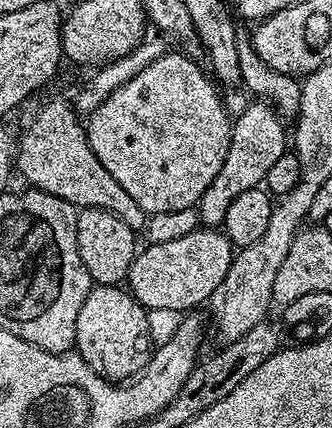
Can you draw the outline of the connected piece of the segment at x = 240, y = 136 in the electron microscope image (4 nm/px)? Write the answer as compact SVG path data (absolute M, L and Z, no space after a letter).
M264 100L253 101L241 114L236 114L229 134L229 146L227 147L227 159L223 159L223 167L219 167L219 175L203 191L200 201L195 208L200 224L205 227L224 226L227 219L227 211L231 208L243 191L251 191L258 188L264 182L267 171L271 171L272 165L279 159L279 155L287 152L287 129L284 129L282 118L278 116L273 105Z

